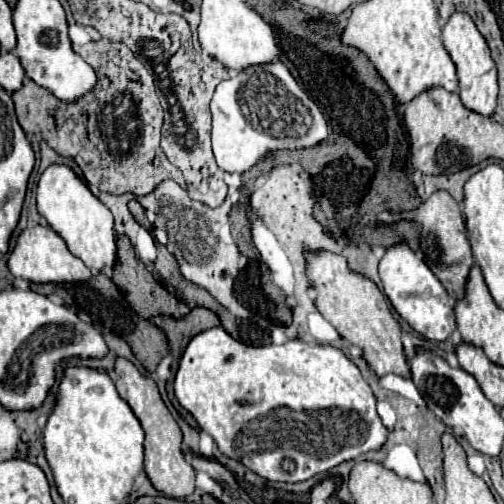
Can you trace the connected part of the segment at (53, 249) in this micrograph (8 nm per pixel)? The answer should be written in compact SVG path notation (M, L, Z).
M36 225L22 231L14 251L8 257L8 269L14 277L30 283L74 283L92 279L92 271L78 257L74 257L64 239L46 225Z

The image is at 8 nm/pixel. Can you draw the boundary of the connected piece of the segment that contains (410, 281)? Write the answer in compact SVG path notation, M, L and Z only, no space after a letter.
M406 243L388 247L380 261L380 279L392 307L422 337L430 341L446 341L456 329L454 309L450 305L448 293L436 275L428 269L422 252L415 253Z

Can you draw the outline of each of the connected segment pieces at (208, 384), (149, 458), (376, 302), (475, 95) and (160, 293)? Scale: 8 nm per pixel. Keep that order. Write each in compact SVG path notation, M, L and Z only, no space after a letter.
M212 327L210 331L198 333L188 343L188 347L182 355L182 361L180 361L180 369L174 379L174 391L176 391L176 399L180 401L180 405L192 413L192 417L198 421L202 431L206 431L214 437L214 441L218 443L220 451L226 457L244 463L248 469L252 469L254 473L258 473L260 477L264 477L268 481L288 481L288 483L306 481L318 473L326 473L328 469L332 469L344 461L352 461L368 451L378 451L386 443L386 437L388 437L388 429L384 429L384 425L376 413L376 397L374 397L370 385L364 381L360 369L340 349L330 347L330 345L310 345L310 343L294 339L294 341L286 341L284 345L250 347L250 345L244 345L244 343L232 339L222 327Z
M126 359L116 361L114 369L114 381L120 397L132 407L134 415L140 419L142 429L146 431L146 459L144 459L144 471L152 485L166 497L188 497L194 493L194 469L192 465L184 459L182 453L182 431L174 417L170 415L168 407L164 405L156 383L150 377L140 375L140 371Z
M320 251L316 255L308 253L306 259L308 259L308 279L320 293L316 299L316 307L324 315L324 319L328 319L350 345L362 349L362 357L378 377L394 373L410 379L410 365L402 353L400 325L390 313L388 303L380 293L380 289L370 279L350 271L346 259L342 259L340 255Z
M456 11L448 19L448 23L442 27L442 41L444 41L444 47L450 53L454 65L456 65L456 71L458 71L458 81L460 81L458 95L460 95L462 103L474 113L492 117L498 97L497 68L492 61L490 49L486 47L484 37L480 35L478 27L474 27L474 21L470 19L470 15Z
M118 237L118 263L114 267L114 277L112 281L116 283L116 287L120 291L126 291L126 301L130 303L130 307L142 317L142 319L152 319L156 315L168 315L168 317L174 317L174 319L180 319L184 315L190 313L190 307L182 301L178 301L174 295L170 295L156 279L152 273L146 271L146 267L142 265L142 261L136 259L134 255L134 249L130 245L130 239L128 237Z

